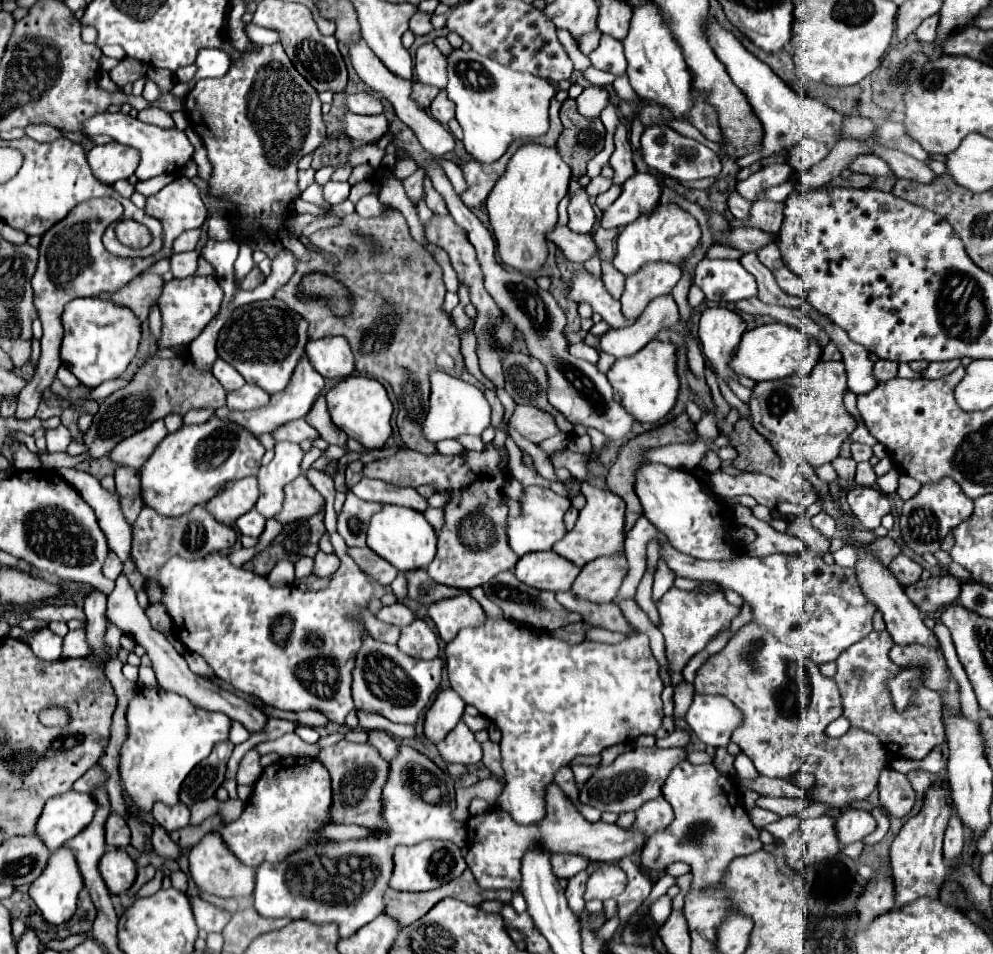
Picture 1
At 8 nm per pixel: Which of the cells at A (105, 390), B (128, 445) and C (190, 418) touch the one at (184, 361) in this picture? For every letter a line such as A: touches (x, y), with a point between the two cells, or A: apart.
A: touches (115, 391)
B: touches (134, 433)
C: touches (198, 408)

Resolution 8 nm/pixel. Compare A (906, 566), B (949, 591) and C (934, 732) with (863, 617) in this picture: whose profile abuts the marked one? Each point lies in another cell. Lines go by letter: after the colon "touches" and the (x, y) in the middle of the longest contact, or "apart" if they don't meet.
A: apart
B: apart
C: touches (852, 645)

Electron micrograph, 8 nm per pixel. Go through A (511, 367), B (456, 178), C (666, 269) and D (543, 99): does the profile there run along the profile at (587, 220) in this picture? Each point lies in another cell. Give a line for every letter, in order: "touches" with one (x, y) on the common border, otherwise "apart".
A: apart
B: apart
C: apart
D: apart

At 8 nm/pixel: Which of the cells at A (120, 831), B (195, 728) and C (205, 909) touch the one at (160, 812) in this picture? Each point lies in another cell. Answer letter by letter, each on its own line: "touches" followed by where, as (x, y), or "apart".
A: apart
B: touches (163, 803)
C: apart

